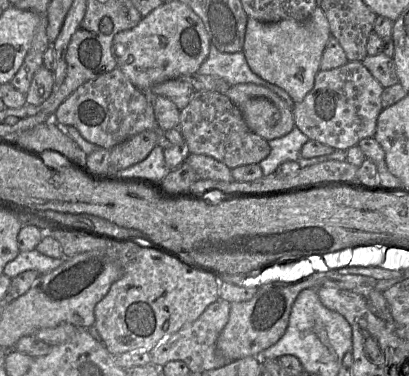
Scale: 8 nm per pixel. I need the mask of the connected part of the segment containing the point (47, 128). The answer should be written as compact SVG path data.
M45 121L18 135L21 145L37 150L55 150L70 160L86 165L87 154L55 121Z

